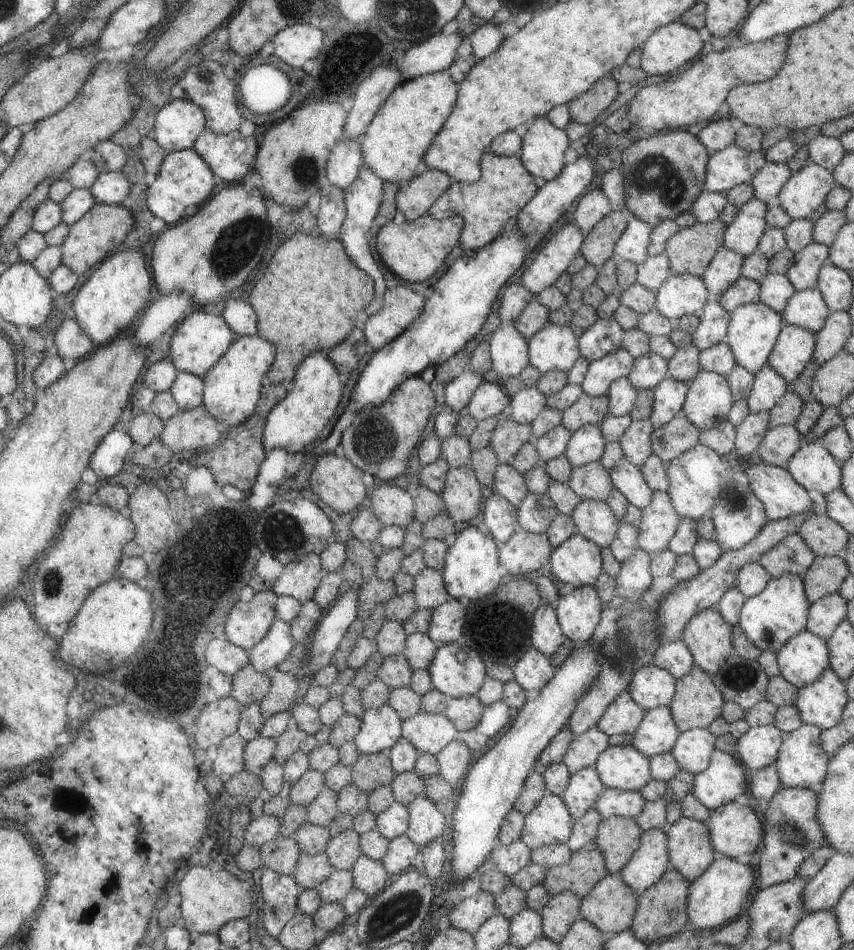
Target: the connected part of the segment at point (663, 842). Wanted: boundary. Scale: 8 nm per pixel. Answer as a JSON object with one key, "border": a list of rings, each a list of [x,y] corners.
{"border":[[[651,828],[642,831],[639,846],[617,876],[636,896],[647,890],[669,868],[667,858],[667,838],[664,828]]]}

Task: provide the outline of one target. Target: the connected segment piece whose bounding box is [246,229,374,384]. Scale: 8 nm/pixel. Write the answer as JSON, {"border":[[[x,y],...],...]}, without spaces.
{"border":[[[305,229],[286,237],[273,252],[263,276],[246,297],[246,302],[256,314],[256,335],[274,346],[274,359],[266,372],[265,382],[279,384],[283,380],[291,380],[301,360],[307,358],[311,351],[327,352],[337,346],[358,323],[356,315],[373,297],[374,284],[370,275],[353,266],[339,239],[312,237]]]}

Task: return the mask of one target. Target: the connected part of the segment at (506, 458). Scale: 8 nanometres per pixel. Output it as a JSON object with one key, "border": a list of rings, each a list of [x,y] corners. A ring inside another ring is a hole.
{"border":[[[499,417],[499,422],[489,439],[489,445],[496,454],[498,464],[508,465],[530,435],[530,424],[518,423],[509,417]]]}

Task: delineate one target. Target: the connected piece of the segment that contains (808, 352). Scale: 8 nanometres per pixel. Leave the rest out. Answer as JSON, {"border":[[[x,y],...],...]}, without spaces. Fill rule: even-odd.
{"border":[[[783,324],[766,365],[786,383],[793,382],[812,360],[814,333],[795,325]]]}

